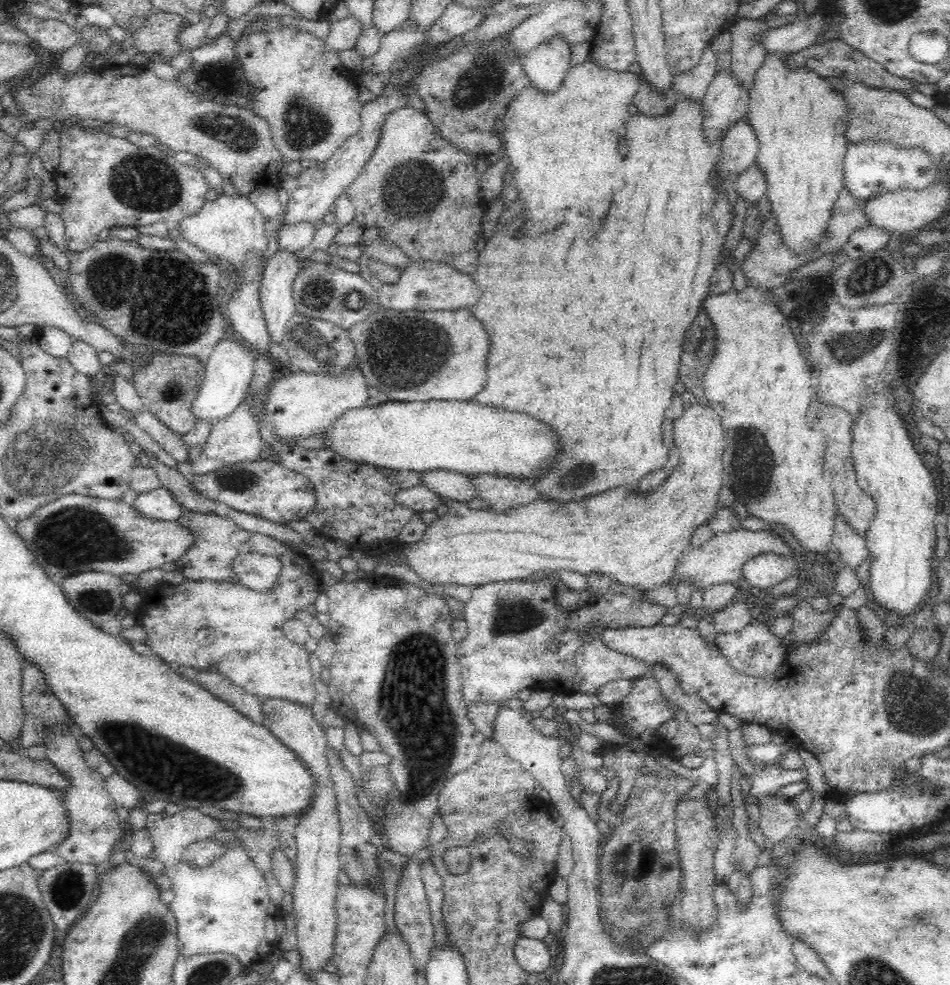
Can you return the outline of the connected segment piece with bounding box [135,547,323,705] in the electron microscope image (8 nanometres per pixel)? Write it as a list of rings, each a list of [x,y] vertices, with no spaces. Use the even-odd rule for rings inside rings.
[[[287,547],[279,559],[282,561],[280,576],[277,586],[270,593],[260,593],[240,582],[227,580],[216,582],[186,579],[177,586],[158,584],[143,595],[142,605],[135,611],[137,624],[140,624],[147,634],[143,650],[169,665],[191,666],[200,671],[220,673],[243,691],[259,698],[286,698],[292,702],[312,705],[316,689],[308,663],[310,654],[304,649],[304,645],[293,643],[284,636],[283,626],[288,619],[295,618],[296,610],[306,610],[309,605],[314,605],[318,595],[323,592],[320,572],[315,569],[310,559]],[[200,628],[212,628],[214,641],[202,644],[200,640],[196,640],[196,632]]]

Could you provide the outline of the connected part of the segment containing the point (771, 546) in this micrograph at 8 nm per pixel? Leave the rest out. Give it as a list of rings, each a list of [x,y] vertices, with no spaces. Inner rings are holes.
[[[771,528],[767,530],[750,531],[747,529],[732,530],[716,534],[698,548],[689,548],[680,556],[675,572],[683,580],[691,580],[696,589],[706,590],[718,584],[740,583],[743,579],[743,564],[753,556],[763,552],[773,552],[788,556],[792,549],[784,538]]]

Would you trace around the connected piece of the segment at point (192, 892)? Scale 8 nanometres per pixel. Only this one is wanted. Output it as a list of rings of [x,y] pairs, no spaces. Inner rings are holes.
[[[180,807],[174,814],[148,813],[146,828],[149,830],[153,844],[154,861],[163,866],[162,873],[171,882],[171,891],[175,897],[169,903],[169,909],[176,919],[176,931],[178,931],[178,952],[182,957],[213,954],[213,952],[228,952],[238,956],[238,961],[245,969],[250,969],[255,963],[267,959],[274,950],[279,947],[280,934],[276,932],[274,922],[282,918],[280,906],[273,904],[268,896],[269,886],[264,875],[256,868],[251,856],[244,850],[243,842],[237,838],[232,829],[226,829],[216,819],[212,819],[204,809],[194,807]],[[208,839],[216,842],[226,852],[220,858],[214,860],[208,866],[190,866],[182,861],[186,847],[195,840]]]

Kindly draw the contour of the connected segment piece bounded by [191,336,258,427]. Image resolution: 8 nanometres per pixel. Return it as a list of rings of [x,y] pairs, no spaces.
[[[239,338],[220,339],[216,342],[208,362],[205,364],[205,375],[196,398],[191,402],[192,414],[198,420],[205,420],[213,427],[242,402],[244,394],[252,380],[255,360],[258,352],[246,346]]]

